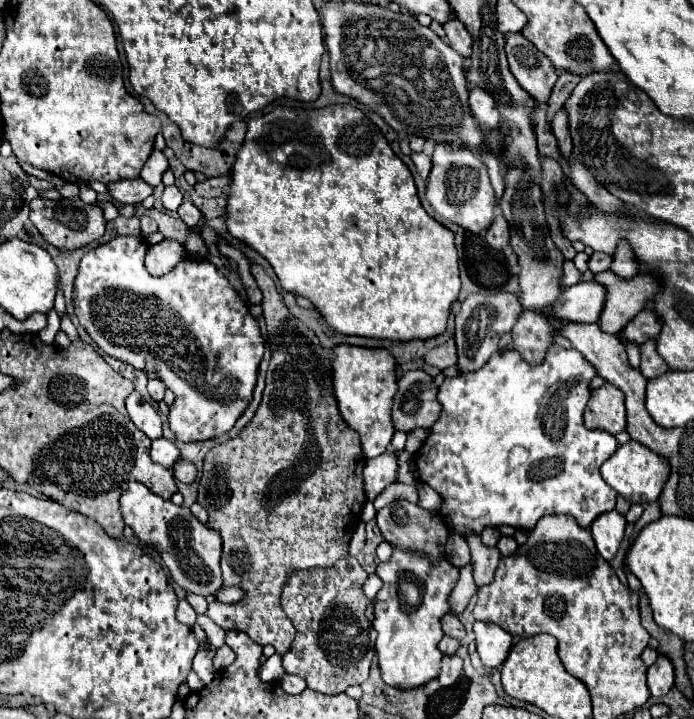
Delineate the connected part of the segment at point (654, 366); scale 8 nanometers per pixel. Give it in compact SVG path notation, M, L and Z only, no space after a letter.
M648 340L640 346L642 350L642 364L640 364L640 372L652 380L654 376L662 376L664 372L668 372L668 364L662 360L662 356L656 352L656 342Z

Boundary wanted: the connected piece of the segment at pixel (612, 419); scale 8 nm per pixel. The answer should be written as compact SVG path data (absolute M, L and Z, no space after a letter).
M612 384L594 390L584 412L584 424L590 430L604 430L614 436L618 432L624 432L626 430L624 394Z

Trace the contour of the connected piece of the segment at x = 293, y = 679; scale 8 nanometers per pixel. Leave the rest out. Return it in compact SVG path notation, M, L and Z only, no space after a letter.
M285 674L282 677L280 685L286 693L292 695L300 694L307 688L306 681L303 678L290 674Z

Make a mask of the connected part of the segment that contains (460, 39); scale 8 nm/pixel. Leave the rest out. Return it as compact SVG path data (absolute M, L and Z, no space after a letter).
M452 18L452 20L444 22L442 26L444 26L444 32L446 32L446 42L448 42L456 52L460 52L462 56L470 56L472 36L470 36L470 32L466 30L466 26L460 24L458 18Z

